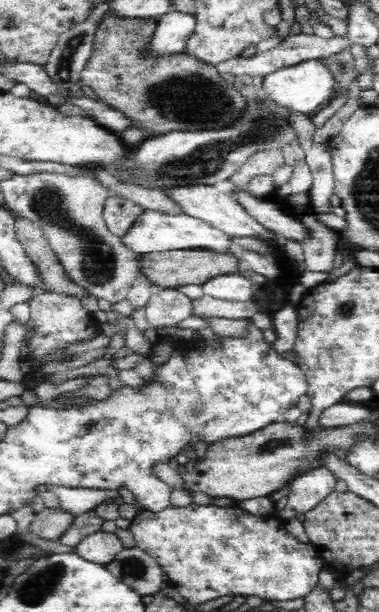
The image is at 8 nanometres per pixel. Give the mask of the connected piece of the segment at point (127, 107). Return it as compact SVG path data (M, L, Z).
M104 16L96 31L92 56L81 74L81 82L90 87L105 103L124 112L138 124L142 135L151 138L171 132L220 132L233 129L249 112L248 101L236 89L225 83L210 64L202 63L185 53L161 58L158 62L140 60L138 53L149 40L155 23L143 23L143 18L107 19Z

